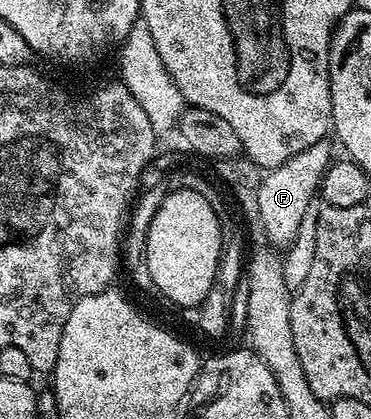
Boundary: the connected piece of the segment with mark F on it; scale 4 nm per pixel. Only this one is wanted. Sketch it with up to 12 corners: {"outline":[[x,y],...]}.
{"outline":[[327,139],[269,169],[258,223],[289,246],[334,153]]}

